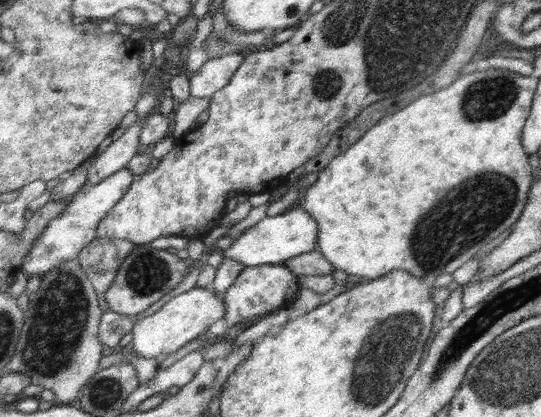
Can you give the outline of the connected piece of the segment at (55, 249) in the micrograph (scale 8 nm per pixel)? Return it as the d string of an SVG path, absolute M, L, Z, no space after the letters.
M126 166L111 176L104 178L99 184L87 188L83 185L73 196L70 196L67 208L56 216L45 227L39 238L33 240L31 250L22 258L19 270L23 270L25 276L40 276L47 274L52 268L56 268L61 263L75 259L78 252L96 239L96 231L99 230L101 219L124 198L135 175Z

